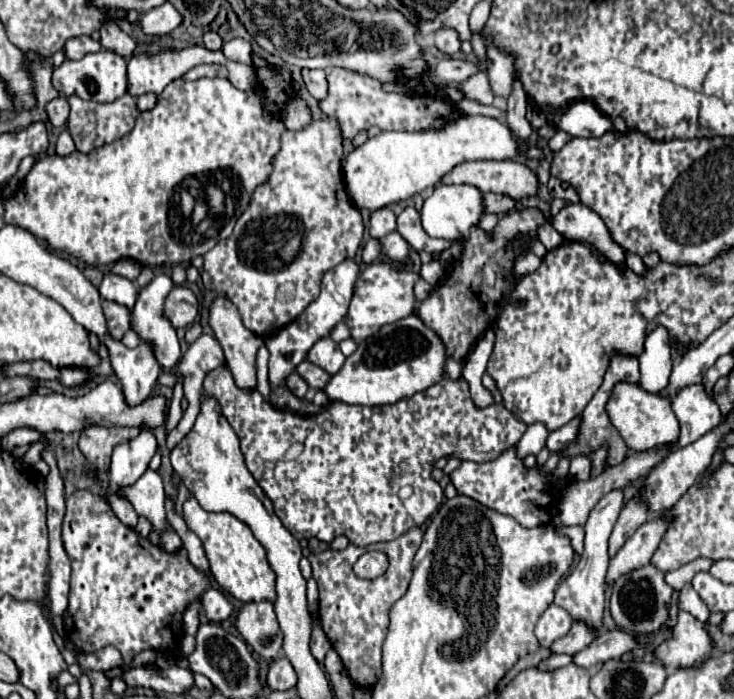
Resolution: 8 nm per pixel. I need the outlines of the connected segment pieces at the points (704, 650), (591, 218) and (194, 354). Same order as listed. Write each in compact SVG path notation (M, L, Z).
M679 610L679 622L673 628L671 640L655 650L655 656L665 666L697 666L711 654L711 638L705 632L705 624L695 616Z
M569 204L553 216L553 226L567 240L587 242L609 262L625 266L625 250L617 242L611 242L605 222L591 208L583 204Z
M203 334L203 336L199 336L191 346L189 346L189 350L185 352L185 356L181 358L181 362L179 362L179 366L177 366L177 370L173 370L173 372L161 372L159 374L159 378L157 378L157 384L165 384L165 386L175 386L175 382L177 382L177 378L179 376L183 376L183 384L185 384L185 398L189 400L189 408L187 408L187 412L183 414L183 418L181 418L181 422L167 434L167 448L169 450L173 450L179 442L181 442L181 438L191 430L191 426L195 424L195 418L197 418L197 414L199 414L199 408L201 408L201 386L203 386L203 378L207 376L207 372L211 372L211 370L215 370L219 364L221 364L221 360L223 360L223 356L221 356L221 344L219 344L219 340L215 338L215 336L209 336L209 334Z

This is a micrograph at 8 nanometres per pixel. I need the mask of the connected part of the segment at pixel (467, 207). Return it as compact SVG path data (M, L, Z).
M437 184L433 194L425 198L421 208L421 222L423 230L431 238L445 238L445 240L467 240L469 228L473 224L479 224L479 218L483 214L483 196L475 186L461 184L461 186L445 186Z

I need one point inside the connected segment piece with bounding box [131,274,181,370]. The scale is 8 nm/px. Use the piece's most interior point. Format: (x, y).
(148, 321)

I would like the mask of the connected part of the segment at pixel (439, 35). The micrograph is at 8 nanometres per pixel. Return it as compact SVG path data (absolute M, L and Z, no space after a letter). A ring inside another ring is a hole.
M439 28L435 32L435 44L445 54L457 54L461 50L459 34L455 30L451 30L451 28Z

